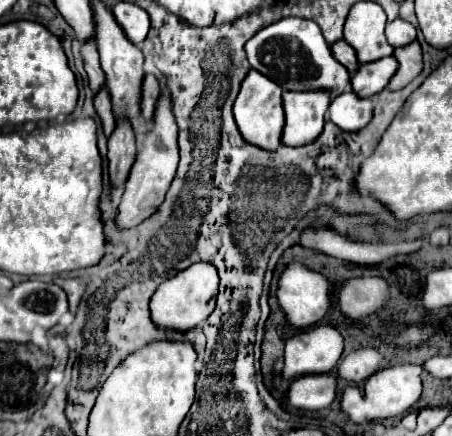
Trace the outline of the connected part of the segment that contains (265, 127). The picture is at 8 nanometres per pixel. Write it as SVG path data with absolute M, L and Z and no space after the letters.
M250 70L244 78L238 98L234 102L234 118L242 138L262 150L276 150L280 146L282 128L284 128L284 110L282 110L282 88L266 78L264 74Z

